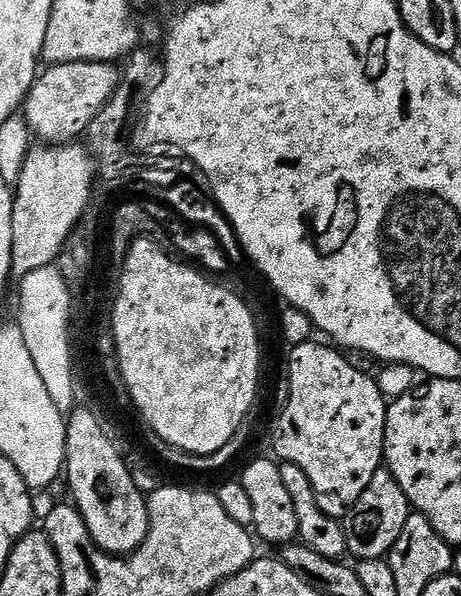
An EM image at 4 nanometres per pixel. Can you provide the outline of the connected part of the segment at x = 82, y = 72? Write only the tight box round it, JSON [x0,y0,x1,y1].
[23,62,119,144]

